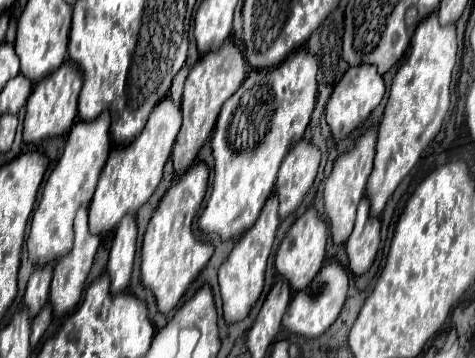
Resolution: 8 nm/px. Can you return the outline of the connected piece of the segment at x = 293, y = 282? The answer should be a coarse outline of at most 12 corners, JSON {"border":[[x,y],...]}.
{"border":[[314,208],[288,230],[276,270],[294,292],[324,264],[328,230]]}

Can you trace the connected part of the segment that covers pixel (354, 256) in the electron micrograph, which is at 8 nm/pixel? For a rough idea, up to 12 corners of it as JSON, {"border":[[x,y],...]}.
{"border":[[370,204],[358,208],[346,242],[350,270],[370,270],[380,246],[380,220]]}

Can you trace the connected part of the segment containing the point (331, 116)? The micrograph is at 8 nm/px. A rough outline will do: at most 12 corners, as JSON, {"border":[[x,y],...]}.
{"border":[[374,66],[348,68],[326,122],[346,138],[380,104],[386,88]]}

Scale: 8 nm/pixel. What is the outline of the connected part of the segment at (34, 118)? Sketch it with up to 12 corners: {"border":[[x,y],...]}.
{"border":[[70,60],[26,102],[24,142],[62,136],[76,118],[82,72]]}

